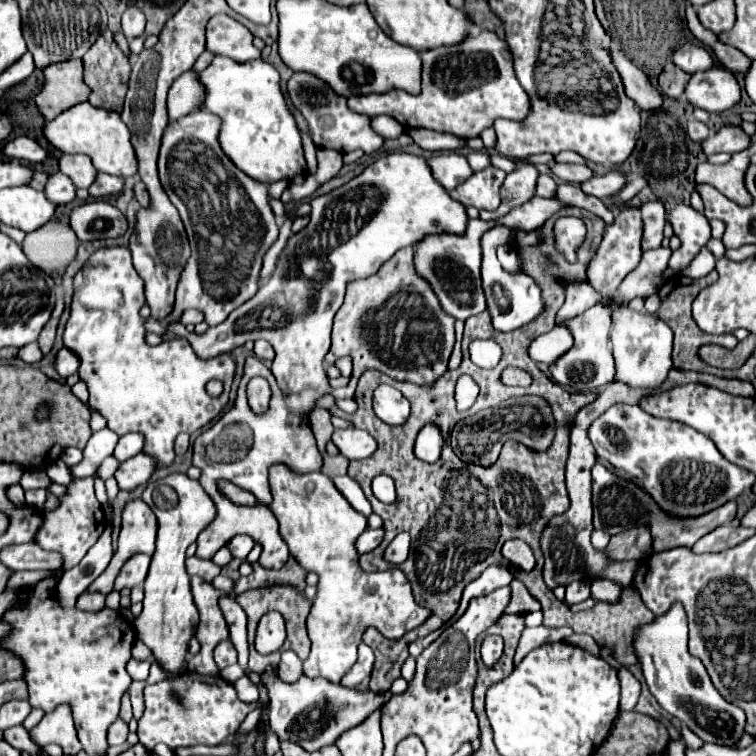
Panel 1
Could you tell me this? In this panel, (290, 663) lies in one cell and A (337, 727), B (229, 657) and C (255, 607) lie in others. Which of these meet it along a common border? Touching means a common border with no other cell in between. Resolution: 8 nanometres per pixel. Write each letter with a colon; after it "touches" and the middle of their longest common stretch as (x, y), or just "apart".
A: touches (286, 682)
B: apart
C: touches (294, 652)

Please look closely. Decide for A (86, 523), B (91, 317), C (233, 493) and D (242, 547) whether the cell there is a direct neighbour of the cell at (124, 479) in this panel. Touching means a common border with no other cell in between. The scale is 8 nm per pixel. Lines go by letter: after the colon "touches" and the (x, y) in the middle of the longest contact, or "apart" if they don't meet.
A: apart
B: touches (150, 457)
C: apart
D: apart

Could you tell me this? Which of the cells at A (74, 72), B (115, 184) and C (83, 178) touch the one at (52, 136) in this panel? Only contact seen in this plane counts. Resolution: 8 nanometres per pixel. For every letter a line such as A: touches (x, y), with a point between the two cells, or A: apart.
A: touches (65, 109)
B: touches (111, 174)
C: touches (85, 155)

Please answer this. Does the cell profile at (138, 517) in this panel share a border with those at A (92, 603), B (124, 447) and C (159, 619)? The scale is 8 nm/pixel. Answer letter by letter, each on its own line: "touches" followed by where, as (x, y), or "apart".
A: touches (96, 590)
B: apart
C: touches (156, 522)

